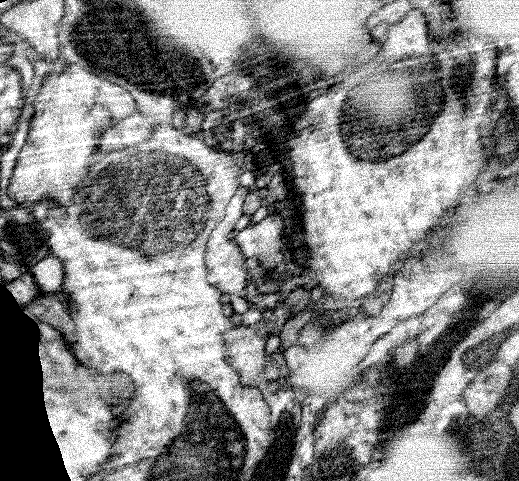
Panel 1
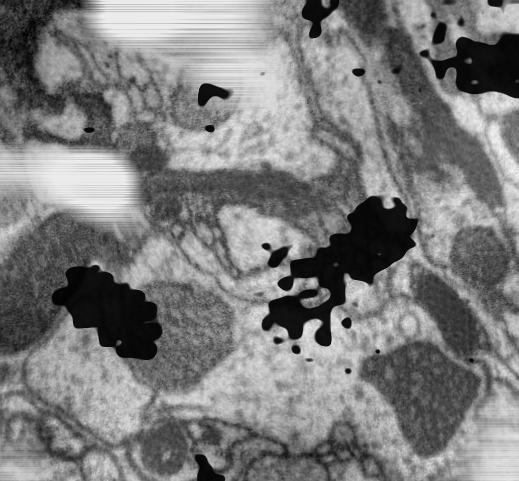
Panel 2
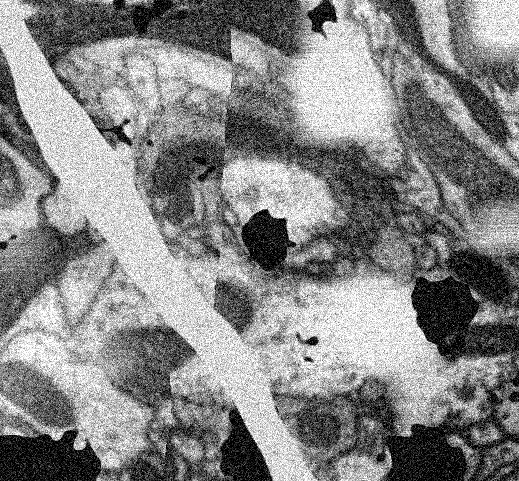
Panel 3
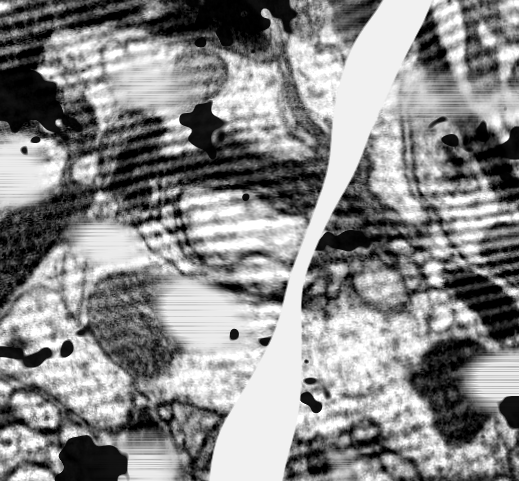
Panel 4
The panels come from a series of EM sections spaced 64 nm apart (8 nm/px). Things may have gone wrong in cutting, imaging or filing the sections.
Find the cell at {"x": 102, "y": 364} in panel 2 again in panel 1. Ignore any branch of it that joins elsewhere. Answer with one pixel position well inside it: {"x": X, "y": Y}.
{"x": 69, "y": 111}

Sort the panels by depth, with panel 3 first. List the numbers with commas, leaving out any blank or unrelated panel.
3, 4, 2, 1

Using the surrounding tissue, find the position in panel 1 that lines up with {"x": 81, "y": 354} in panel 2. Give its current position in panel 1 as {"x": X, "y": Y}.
{"x": 84, "y": 114}

